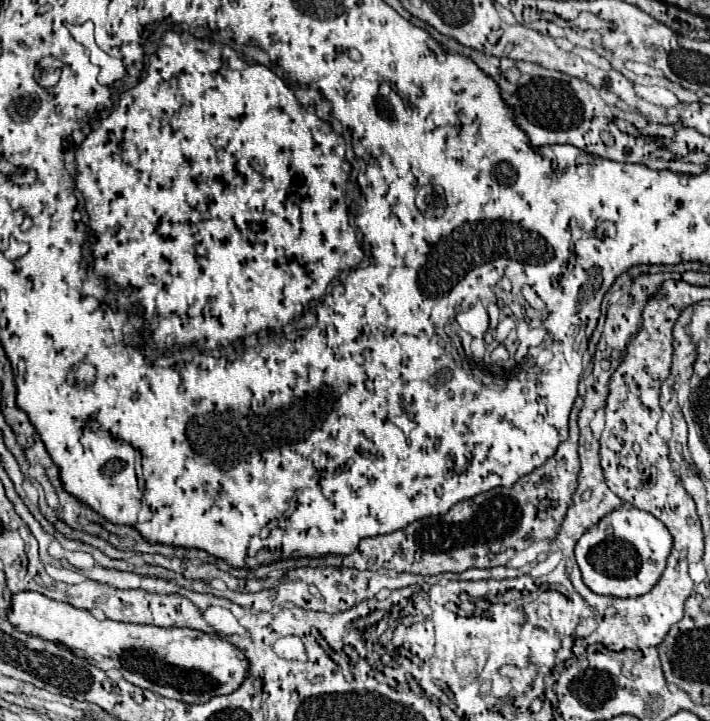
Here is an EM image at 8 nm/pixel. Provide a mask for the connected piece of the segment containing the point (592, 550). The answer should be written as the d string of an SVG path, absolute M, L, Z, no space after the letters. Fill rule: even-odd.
M617 508L595 528L585 532L575 546L583 582L597 594L615 598L637 598L647 594L661 578L673 550L673 536L653 514L637 508Z

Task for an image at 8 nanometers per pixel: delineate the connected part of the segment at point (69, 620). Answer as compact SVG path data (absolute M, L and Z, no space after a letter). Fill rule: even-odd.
M39 592L11 596L11 622L27 634L43 636L73 650L77 656L103 670L119 670L139 688L187 704L205 704L215 696L235 692L249 674L249 660L225 638L213 638L193 628L159 628L95 618L89 610L51 600Z

